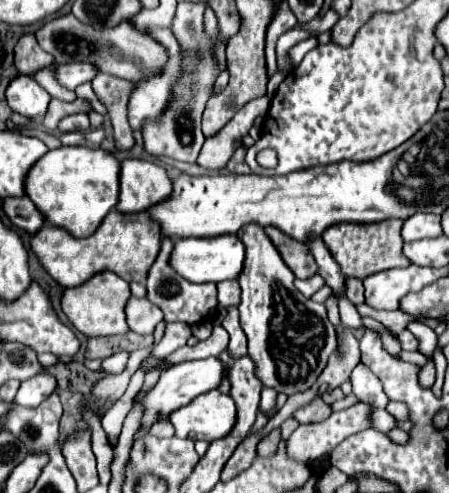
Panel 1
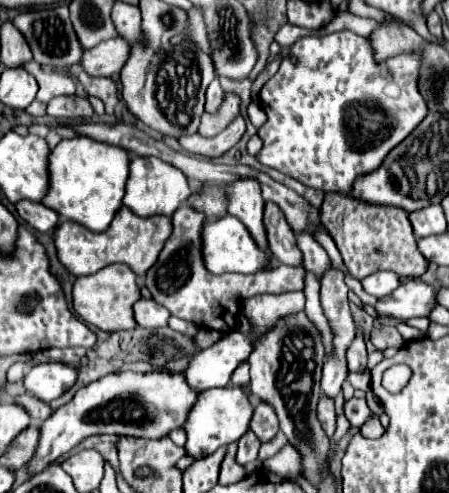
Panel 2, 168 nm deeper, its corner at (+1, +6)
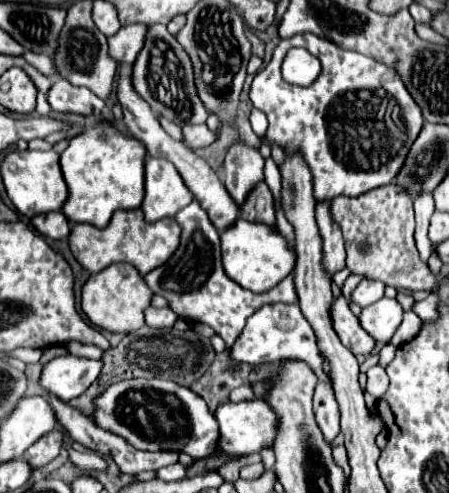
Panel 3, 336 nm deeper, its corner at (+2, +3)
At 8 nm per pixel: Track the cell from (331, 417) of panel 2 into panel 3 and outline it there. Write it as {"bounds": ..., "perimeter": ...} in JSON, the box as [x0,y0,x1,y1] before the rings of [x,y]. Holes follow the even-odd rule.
{"bounds":[333,445,349,475],"perimeter":[[[343,445],[333,447],[333,459],[345,471],[345,475],[349,475],[349,459],[347,459],[347,449]]]}

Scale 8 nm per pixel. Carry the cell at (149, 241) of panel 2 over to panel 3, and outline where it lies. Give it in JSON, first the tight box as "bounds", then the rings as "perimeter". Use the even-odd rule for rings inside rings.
{"bounds":[69,209,181,275],"perimeter":[[[141,209],[131,211],[115,211],[111,223],[105,229],[97,229],[87,223],[79,223],[71,229],[69,235],[69,249],[73,257],[81,263],[83,269],[89,273],[99,273],[101,269],[109,267],[111,263],[131,263],[141,275],[147,275],[155,267],[163,265],[179,245],[181,229],[175,219],[161,219],[155,223],[147,223],[143,219]]]}

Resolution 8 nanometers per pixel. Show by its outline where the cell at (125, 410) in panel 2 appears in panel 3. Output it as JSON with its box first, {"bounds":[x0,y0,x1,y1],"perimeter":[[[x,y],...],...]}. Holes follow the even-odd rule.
{"bounds":[93,379,217,459],"perimeter":[[[127,379],[113,383],[107,387],[97,399],[95,399],[95,415],[93,421],[97,427],[103,427],[105,431],[111,431],[119,437],[123,437],[127,443],[131,443],[137,449],[145,451],[185,451],[193,459],[205,459],[217,449],[217,421],[213,413],[209,411],[207,403],[191,389],[177,385],[175,381],[167,379]]]}

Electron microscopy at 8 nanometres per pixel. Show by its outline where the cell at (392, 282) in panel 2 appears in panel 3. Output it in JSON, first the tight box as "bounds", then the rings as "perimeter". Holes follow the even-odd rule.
{"bounds":[353,279,385,307],"perimeter":[[[363,279],[357,289],[353,291],[353,301],[361,307],[367,307],[379,299],[385,297],[385,285],[381,281],[371,281],[371,279]]]}

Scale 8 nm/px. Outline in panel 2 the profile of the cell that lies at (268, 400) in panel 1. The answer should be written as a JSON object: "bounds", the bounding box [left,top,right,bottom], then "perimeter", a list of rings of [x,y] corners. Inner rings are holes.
{"bounds":[252,402,278,442],"perimeter":[[[260,402],[256,406],[256,412],[254,412],[254,418],[252,418],[252,432],[256,434],[256,438],[260,442],[268,442],[276,436],[278,432],[278,420],[276,420],[276,414],[274,410],[266,404],[266,402]]]}

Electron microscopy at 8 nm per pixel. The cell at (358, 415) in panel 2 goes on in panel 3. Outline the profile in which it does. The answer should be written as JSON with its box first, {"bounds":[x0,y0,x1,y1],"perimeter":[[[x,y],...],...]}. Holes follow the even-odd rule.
{"bounds":[229,303,331,385],"perimeter":[[[271,303],[271,305],[259,307],[247,319],[243,333],[229,349],[229,359],[235,365],[239,365],[239,363],[259,365],[259,363],[273,363],[279,359],[303,359],[313,367],[319,381],[325,381],[331,385],[329,375],[323,371],[323,357],[317,349],[315,333],[311,329],[311,325],[307,323],[307,319],[303,319],[303,313],[299,311],[297,303],[289,303],[289,305],[287,303]]]}

